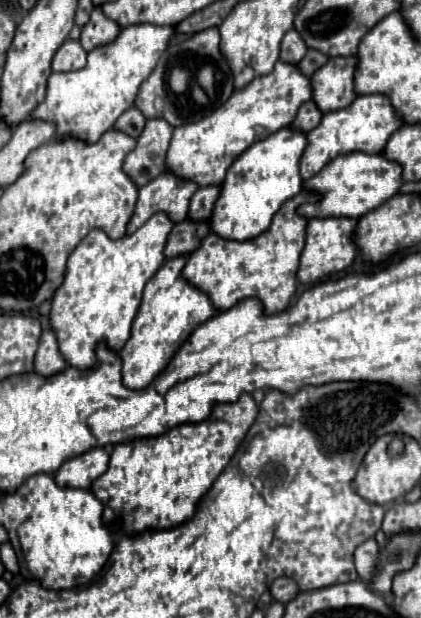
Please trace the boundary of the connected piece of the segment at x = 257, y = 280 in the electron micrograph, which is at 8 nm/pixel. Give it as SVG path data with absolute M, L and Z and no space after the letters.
M302 190L280 206L266 232L246 242L232 242L216 234L208 234L188 256L184 278L188 278L188 282L198 290L204 290L204 294L212 298L212 306L216 306L216 310L228 310L244 298L260 298L264 314L282 312L296 292L296 270L306 234L306 220L296 214L296 208L302 202L312 200L316 200L316 196Z

